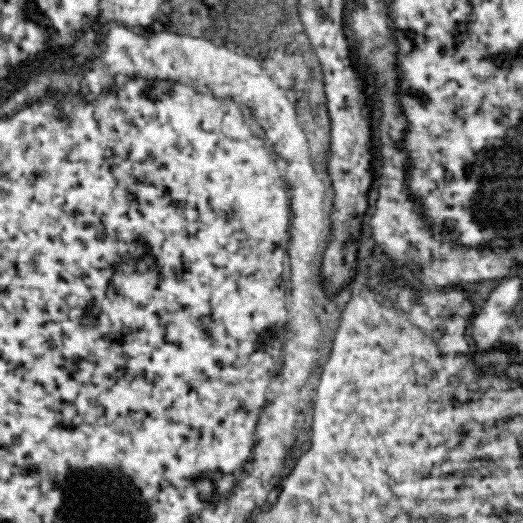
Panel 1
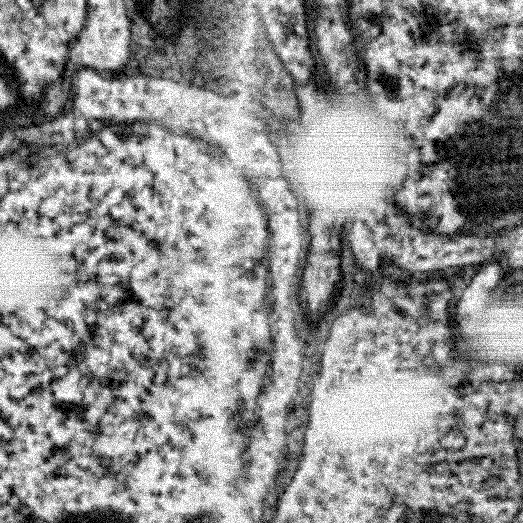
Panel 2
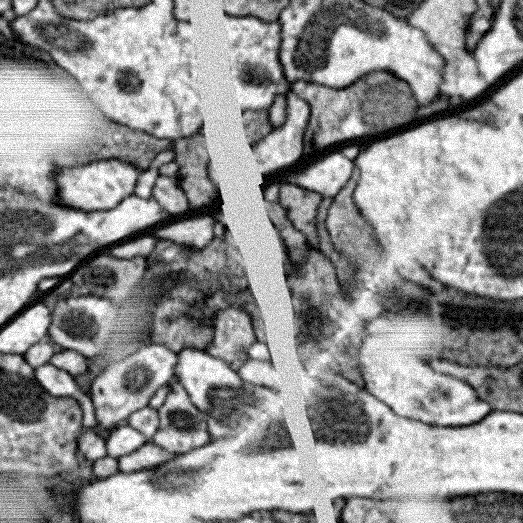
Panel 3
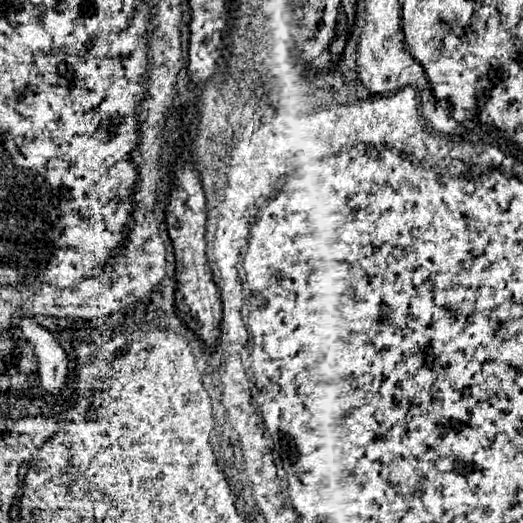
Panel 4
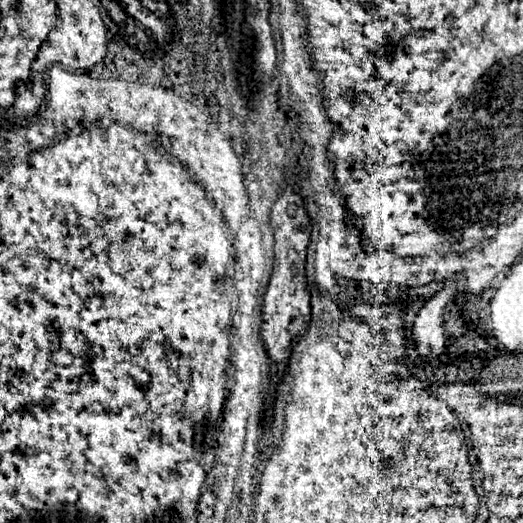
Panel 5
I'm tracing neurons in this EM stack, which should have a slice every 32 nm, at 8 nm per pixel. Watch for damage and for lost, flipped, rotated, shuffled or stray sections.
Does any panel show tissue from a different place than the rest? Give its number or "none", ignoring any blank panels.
3

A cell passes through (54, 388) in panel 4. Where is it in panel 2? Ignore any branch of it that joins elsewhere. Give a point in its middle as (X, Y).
(470, 318)

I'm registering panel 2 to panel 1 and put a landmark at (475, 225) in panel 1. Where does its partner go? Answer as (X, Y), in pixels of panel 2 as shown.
(453, 208)

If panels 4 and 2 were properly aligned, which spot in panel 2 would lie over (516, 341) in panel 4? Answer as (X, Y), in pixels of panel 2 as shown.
(0, 330)

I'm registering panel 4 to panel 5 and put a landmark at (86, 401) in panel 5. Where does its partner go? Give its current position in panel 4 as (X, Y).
(403, 424)

